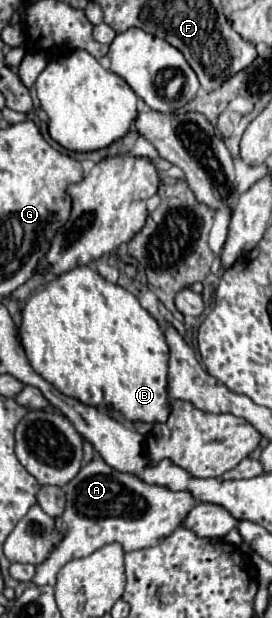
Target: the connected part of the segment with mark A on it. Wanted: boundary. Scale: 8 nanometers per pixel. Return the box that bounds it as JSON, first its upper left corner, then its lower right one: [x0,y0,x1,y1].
[33,457,197,585]

